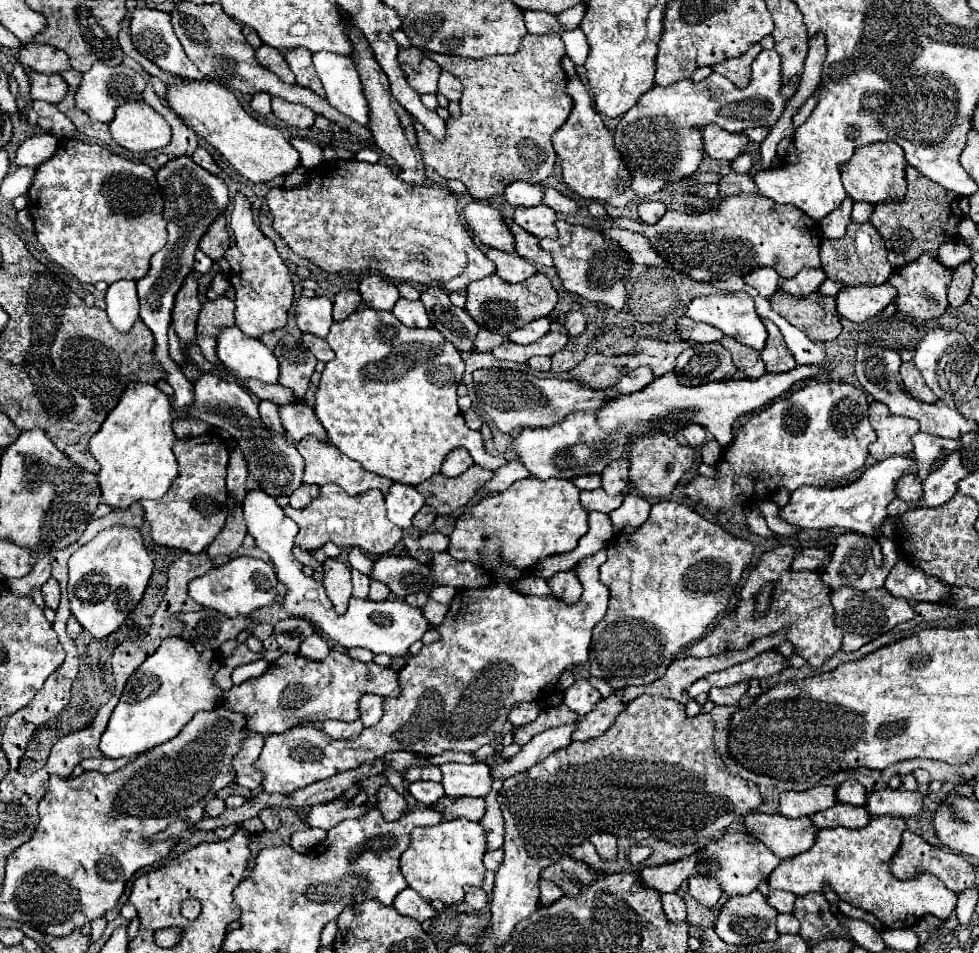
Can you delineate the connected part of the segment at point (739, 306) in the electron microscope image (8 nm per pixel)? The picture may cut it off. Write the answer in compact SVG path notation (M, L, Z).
M745 291L739 293L717 293L717 295L707 295L707 297L695 297L687 309L685 309L685 317L699 321L699 323L709 323L717 329L721 329L725 335L737 339L743 345L749 345L757 351L761 351L765 347L765 339L767 339L767 331L755 311L753 305L753 297Z

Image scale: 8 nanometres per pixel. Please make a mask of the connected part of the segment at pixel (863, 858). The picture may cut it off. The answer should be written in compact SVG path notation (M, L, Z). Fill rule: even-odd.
M871 817L869 825L863 829L821 829L809 851L783 863L761 841L749 835L747 855L743 855L743 893L749 895L767 881L770 889L789 891L796 896L822 892L828 886L853 907L871 911L885 923L887 929L913 927L927 913L947 919L955 909L957 895L947 889L941 879L931 873L921 873L917 879L899 881L887 869L887 863L895 855L905 829L907 825L899 817Z

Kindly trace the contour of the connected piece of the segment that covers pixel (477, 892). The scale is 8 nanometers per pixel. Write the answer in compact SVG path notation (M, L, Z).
M465 887L465 903L477 911L485 909L489 905L487 893L481 887Z

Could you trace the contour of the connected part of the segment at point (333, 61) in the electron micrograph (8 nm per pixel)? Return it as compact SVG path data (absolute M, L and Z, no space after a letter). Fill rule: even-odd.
M321 51L313 55L313 65L325 87L327 101L353 121L367 125L367 99L363 95L353 61L345 55Z

